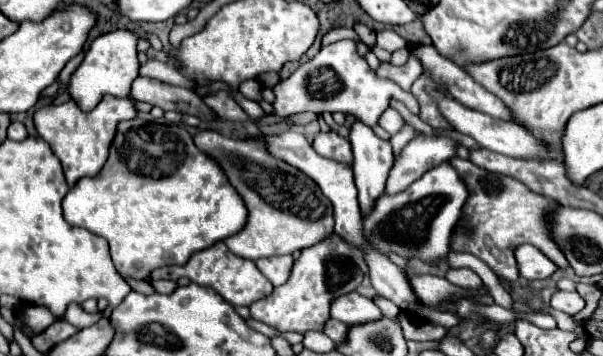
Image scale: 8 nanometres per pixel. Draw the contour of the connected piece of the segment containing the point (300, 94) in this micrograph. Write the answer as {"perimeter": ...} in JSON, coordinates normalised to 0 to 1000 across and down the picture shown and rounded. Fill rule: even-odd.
{"perimeter":[[[562,112],[552,118],[539,135],[532,135],[522,163],[516,163],[512,174],[506,174],[502,185],[493,191],[493,202],[486,202],[476,225],[466,225],[456,247],[456,326],[473,331],[493,315],[539,315],[549,309],[552,315],[569,315],[569,320],[582,320],[595,337],[602,337],[609,354],[625,354],[632,315],[638,315],[645,303],[645,281],[658,275],[665,287],[672,287],[672,298],[692,320],[695,298],[692,281],[685,275],[682,258],[665,253],[655,230],[648,225],[635,225],[629,219],[602,163],[595,163],[592,140],[589,140],[589,118],[585,112]]]}

